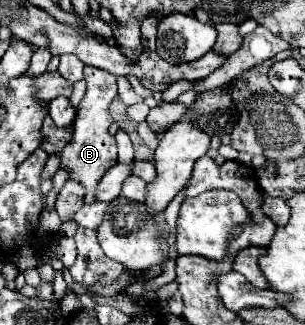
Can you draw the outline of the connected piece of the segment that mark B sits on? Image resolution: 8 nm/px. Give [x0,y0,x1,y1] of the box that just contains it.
[61,67,117,201]

